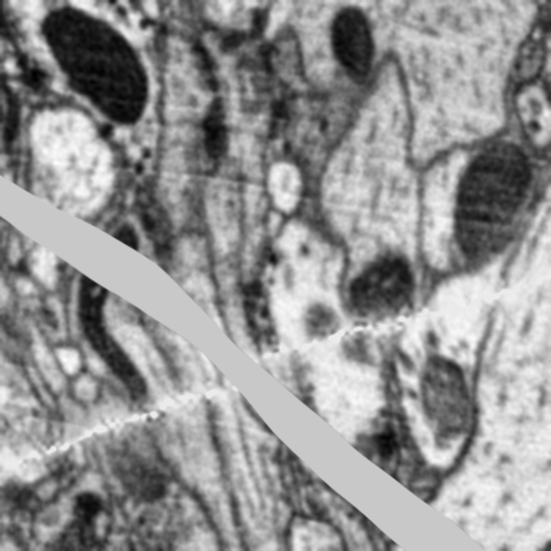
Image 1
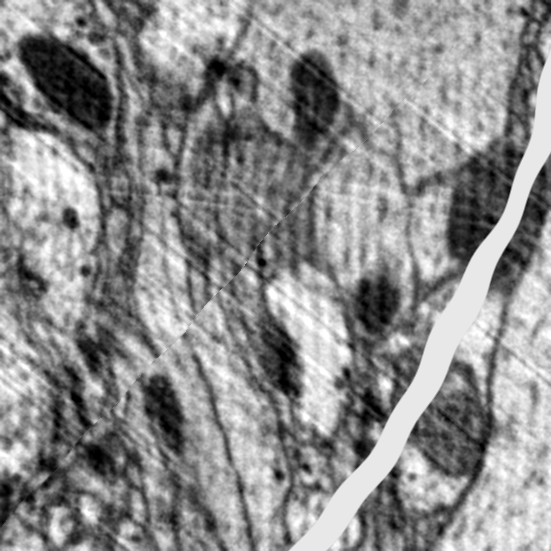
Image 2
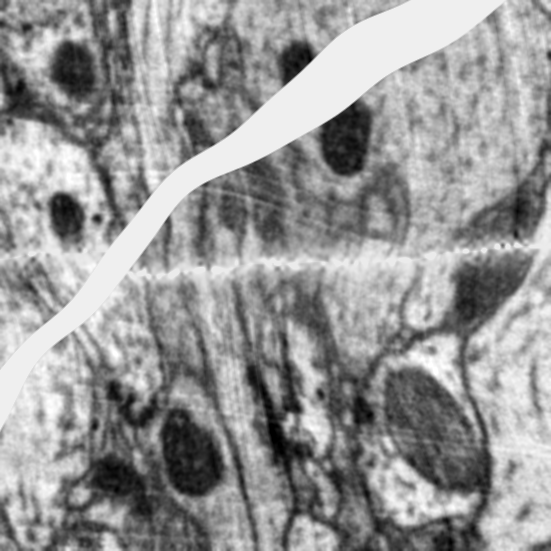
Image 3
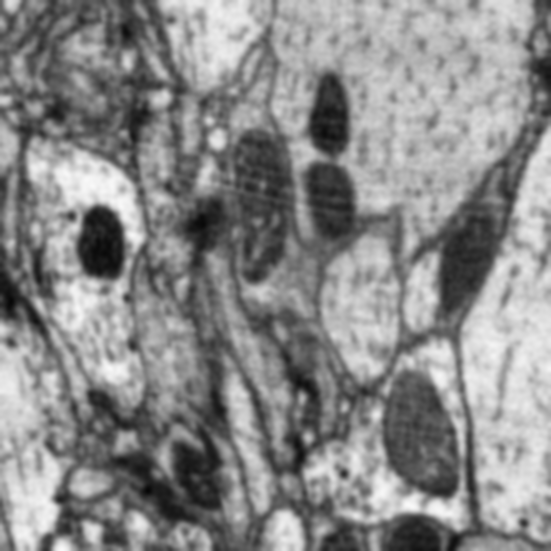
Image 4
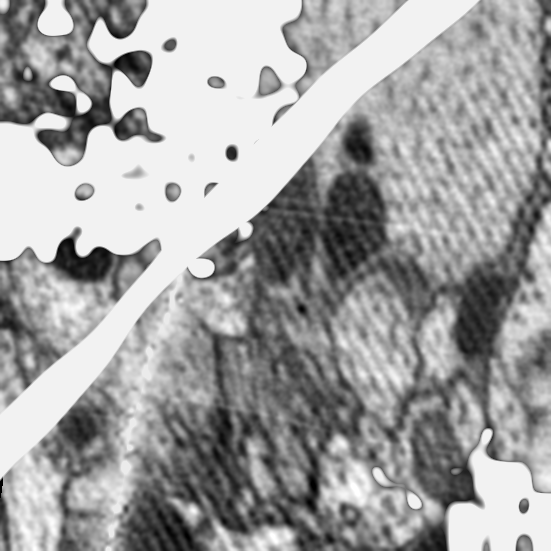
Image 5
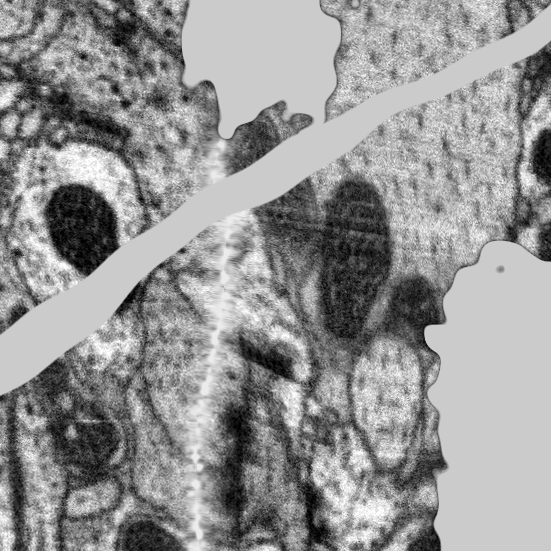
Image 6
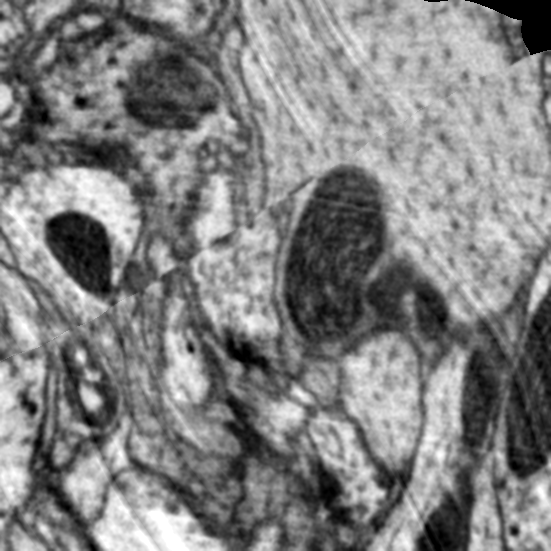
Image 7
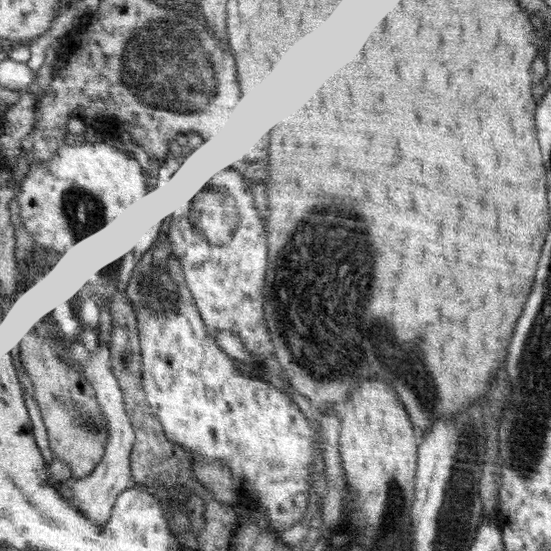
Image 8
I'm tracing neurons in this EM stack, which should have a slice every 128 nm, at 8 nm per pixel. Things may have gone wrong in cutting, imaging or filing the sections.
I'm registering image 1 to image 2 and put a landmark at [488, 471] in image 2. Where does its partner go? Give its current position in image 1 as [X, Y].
[488, 459]

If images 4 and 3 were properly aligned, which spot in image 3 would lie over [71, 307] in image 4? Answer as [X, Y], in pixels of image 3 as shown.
[68, 284]

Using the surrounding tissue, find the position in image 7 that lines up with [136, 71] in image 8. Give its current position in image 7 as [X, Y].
[140, 91]

